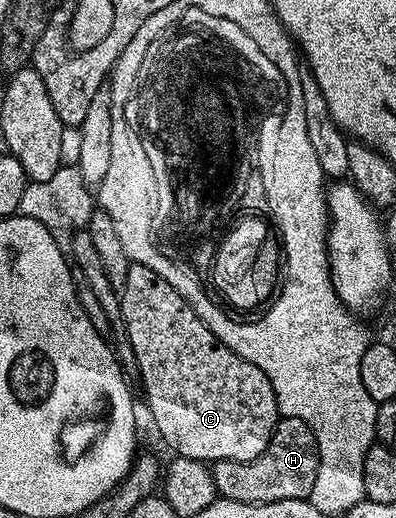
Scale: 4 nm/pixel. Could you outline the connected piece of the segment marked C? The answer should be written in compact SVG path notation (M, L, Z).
M134 263L129 267L119 309L123 312L127 341L133 347L133 355L137 355L137 380L143 384L142 396L157 419L162 444L168 445L172 454L204 463L252 461L260 457L281 416L265 371L229 351L183 296L149 267Z

